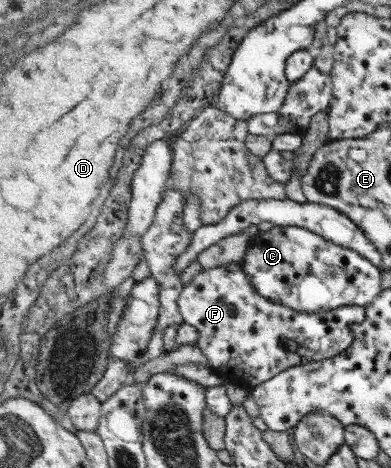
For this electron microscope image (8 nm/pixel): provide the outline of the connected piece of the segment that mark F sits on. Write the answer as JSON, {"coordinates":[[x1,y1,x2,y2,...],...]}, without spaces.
{"coordinates":[[242,262,202,269,184,286,178,304,185,323,199,331,197,344,208,357,208,366,224,383,250,389,294,367,346,352,355,340,354,329,366,319,364,306,298,313,278,304,258,293]]}

